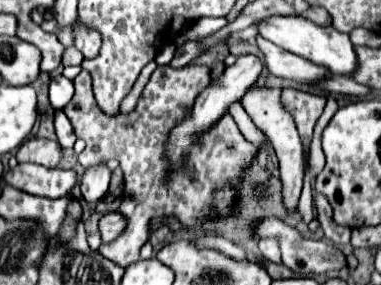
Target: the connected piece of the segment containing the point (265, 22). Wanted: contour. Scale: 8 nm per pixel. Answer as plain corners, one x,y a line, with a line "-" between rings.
267,16
257,22
257,32
259,32
259,36
277,44
279,48
329,68
331,74
349,76
353,72
353,66
357,68
357,56
355,56
355,48
351,44
351,40
349,40
349,34
337,32
331,26
323,28
323,26
319,26
311,20
305,20
301,16

